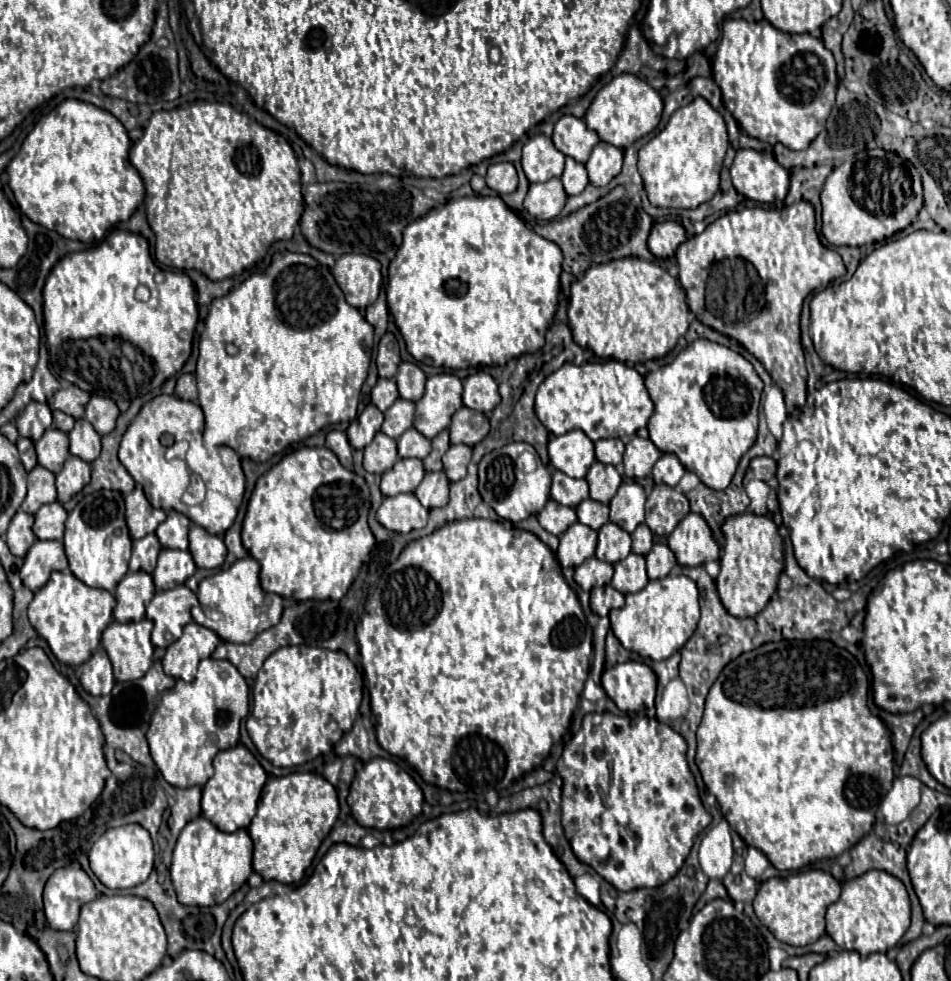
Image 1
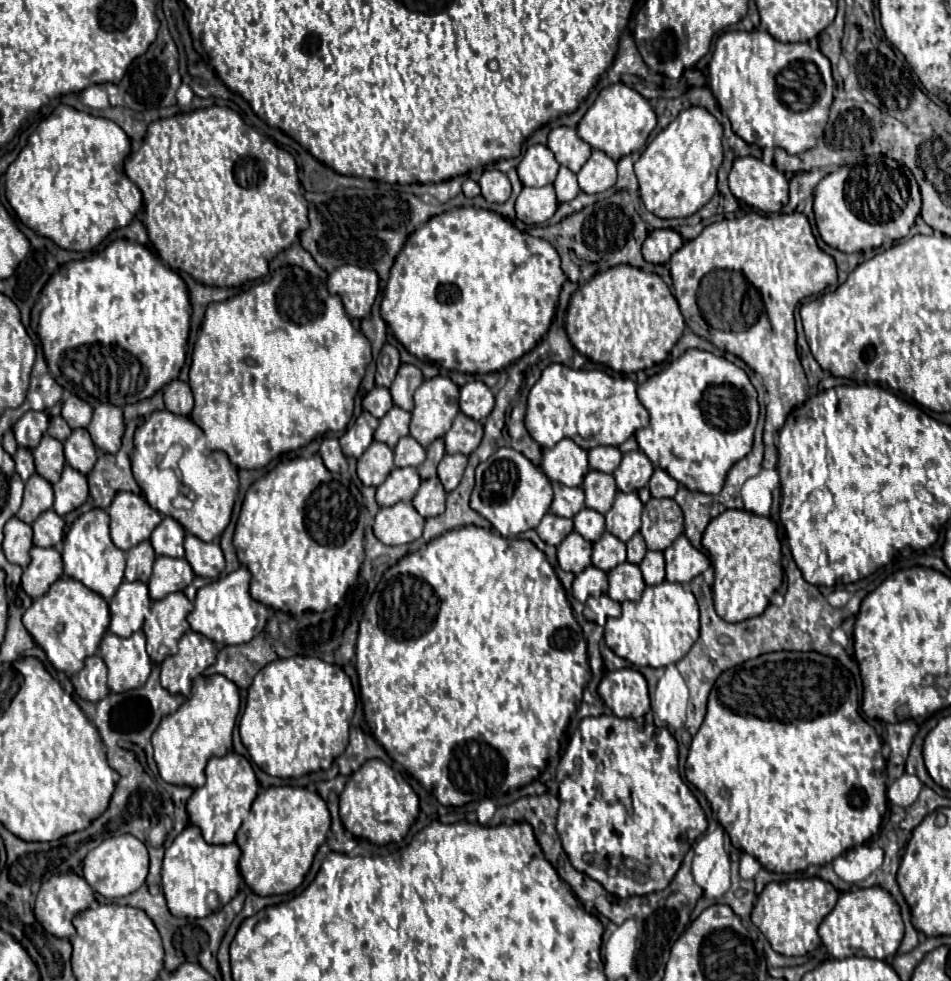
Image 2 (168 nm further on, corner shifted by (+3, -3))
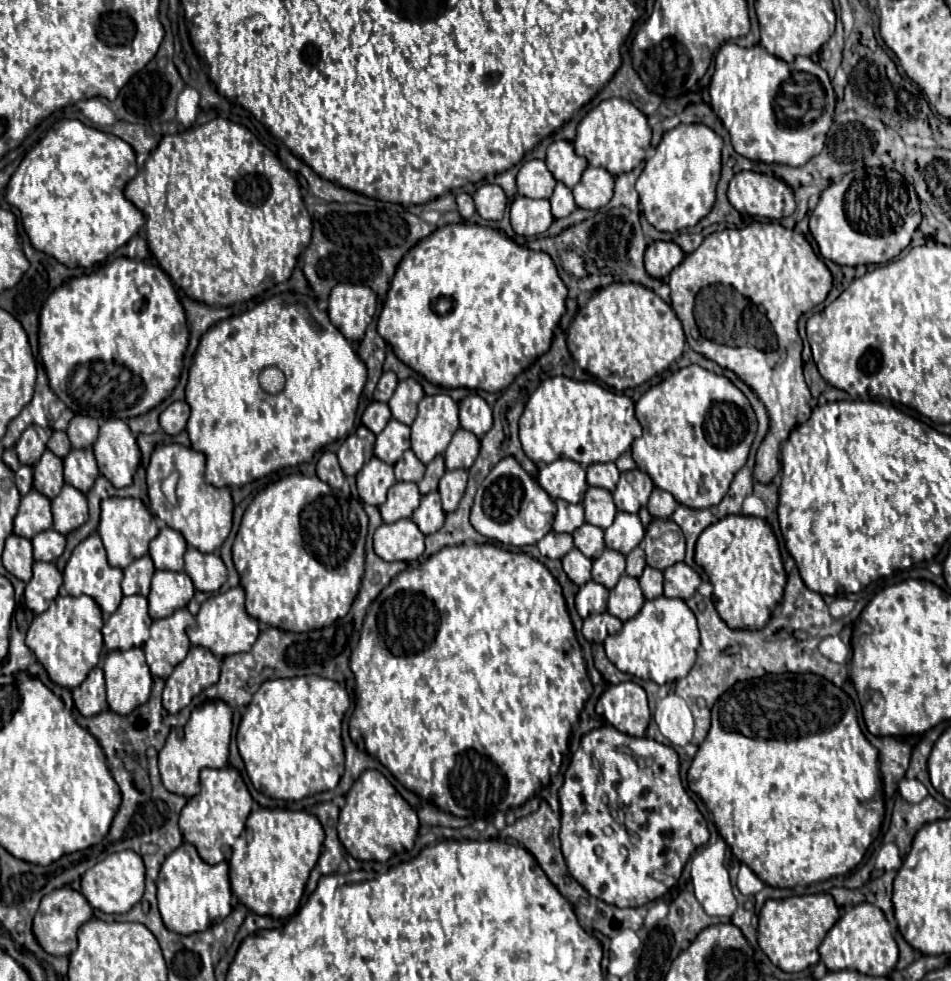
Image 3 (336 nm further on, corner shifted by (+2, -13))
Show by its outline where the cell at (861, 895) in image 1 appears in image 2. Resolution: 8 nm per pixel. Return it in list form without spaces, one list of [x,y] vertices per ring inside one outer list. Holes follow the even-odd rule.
[[[858,888],[842,892],[834,910],[820,924],[820,938],[834,958],[866,956],[886,960],[894,956],[904,936],[904,922],[896,900],[884,888]]]

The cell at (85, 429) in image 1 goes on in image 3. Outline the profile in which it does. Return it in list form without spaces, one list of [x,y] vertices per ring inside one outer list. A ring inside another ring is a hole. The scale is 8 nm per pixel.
[[[91,448],[71,450],[69,456],[63,460],[63,464],[65,464],[65,482],[87,494],[89,488],[95,484],[95,478],[99,476],[93,450]]]

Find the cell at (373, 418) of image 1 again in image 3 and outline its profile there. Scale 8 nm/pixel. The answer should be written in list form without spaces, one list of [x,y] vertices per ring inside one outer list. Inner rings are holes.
[[[359,426],[353,434],[347,436],[347,440],[337,450],[339,464],[345,476],[355,476],[363,468],[363,464],[367,464],[373,458],[373,444],[375,434],[365,426]]]

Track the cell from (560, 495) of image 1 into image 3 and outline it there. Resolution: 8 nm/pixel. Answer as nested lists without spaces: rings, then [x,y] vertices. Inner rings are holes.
[[[557,500],[555,504],[557,504],[557,516],[555,516],[555,524],[553,524],[555,532],[571,534],[573,530],[577,530],[579,526],[585,524],[581,504],[569,504],[565,500]]]

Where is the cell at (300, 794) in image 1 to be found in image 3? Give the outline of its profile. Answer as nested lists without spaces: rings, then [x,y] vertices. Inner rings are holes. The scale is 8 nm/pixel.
[[[255,806],[247,818],[245,834],[233,846],[229,860],[231,892],[241,904],[259,916],[287,918],[291,916],[303,896],[305,882],[317,864],[325,840],[323,826],[313,814],[291,810],[267,810]]]

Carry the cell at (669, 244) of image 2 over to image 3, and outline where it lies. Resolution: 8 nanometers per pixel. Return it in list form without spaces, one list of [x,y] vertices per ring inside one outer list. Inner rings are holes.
[[[651,242],[645,250],[645,270],[651,278],[663,280],[677,264],[681,264],[683,256],[683,250],[675,242]]]

